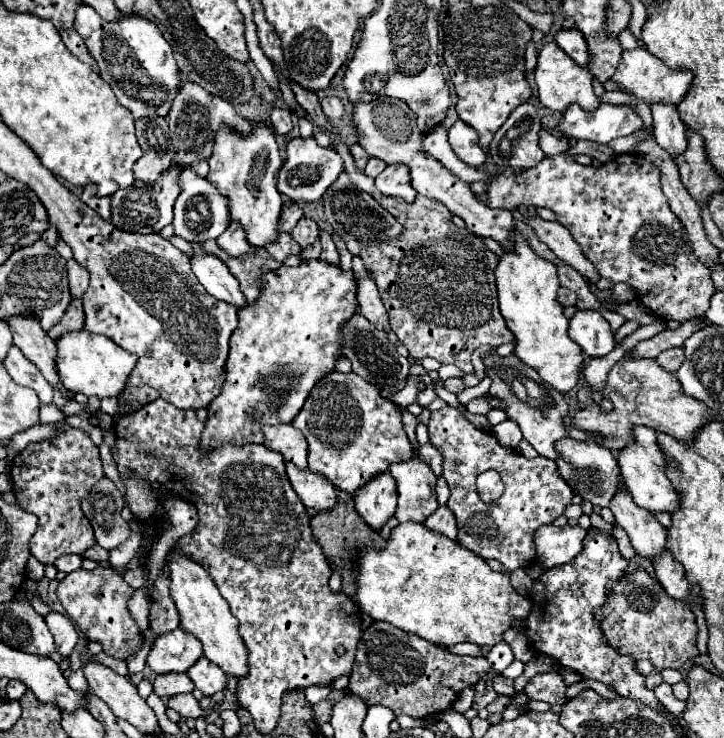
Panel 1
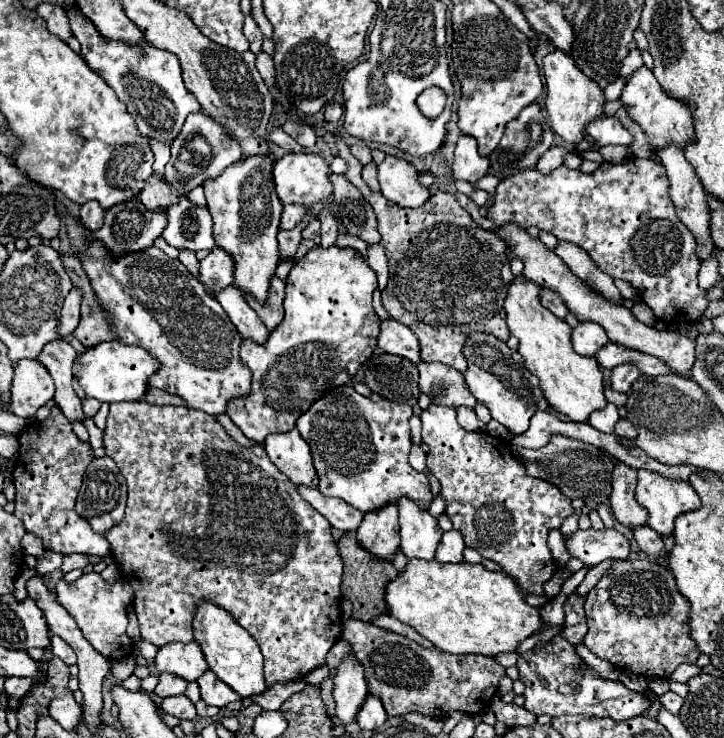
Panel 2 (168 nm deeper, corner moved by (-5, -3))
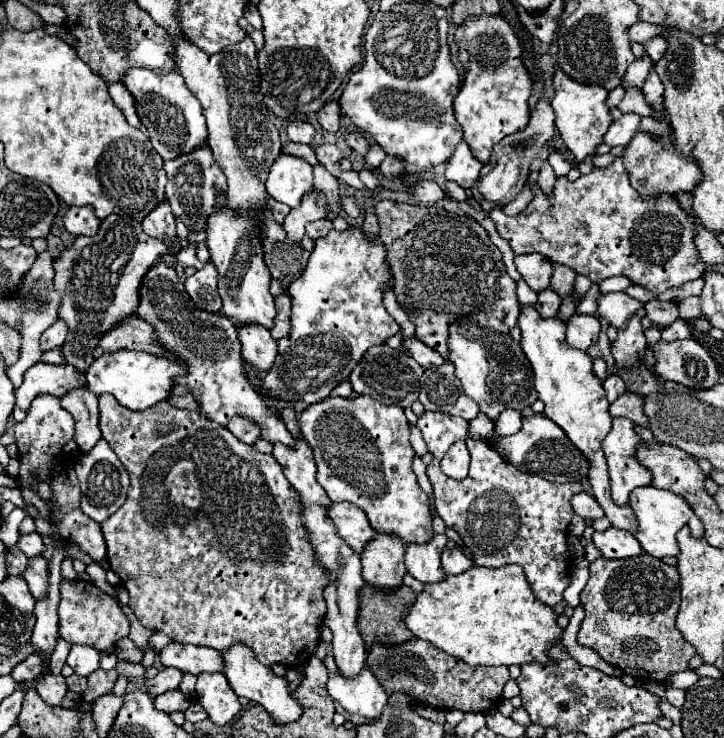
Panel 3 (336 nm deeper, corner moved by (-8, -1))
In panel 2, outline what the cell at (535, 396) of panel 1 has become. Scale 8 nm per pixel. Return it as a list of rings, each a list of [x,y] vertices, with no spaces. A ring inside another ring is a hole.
[[[482,332],[468,336],[464,356],[468,360],[468,370],[464,374],[466,386],[476,400],[484,402],[490,408],[492,418],[504,424],[512,434],[524,434],[532,414],[538,410],[538,400],[542,400],[542,388],[538,378],[528,372],[522,356],[502,344],[496,336]]]

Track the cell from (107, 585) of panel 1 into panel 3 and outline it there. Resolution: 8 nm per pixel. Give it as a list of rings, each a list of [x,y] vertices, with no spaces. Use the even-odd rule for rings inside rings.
[[[75,580],[61,584],[61,602],[59,602],[59,636],[71,644],[87,644],[99,652],[115,648],[115,644],[129,634],[129,620],[125,618],[121,606],[115,598],[101,592],[93,582]]]

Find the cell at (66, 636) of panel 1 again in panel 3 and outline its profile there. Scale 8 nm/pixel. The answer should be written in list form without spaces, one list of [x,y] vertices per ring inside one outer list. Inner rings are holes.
[[[73,644],[67,656],[67,664],[79,676],[89,676],[91,672],[95,672],[99,668],[99,660],[101,660],[101,653],[87,645]]]

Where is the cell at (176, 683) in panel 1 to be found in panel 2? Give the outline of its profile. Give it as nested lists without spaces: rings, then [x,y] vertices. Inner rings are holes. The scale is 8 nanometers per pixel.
[[[166,672],[166,674],[160,674],[158,680],[160,680],[160,682],[158,682],[156,690],[154,690],[154,694],[156,694],[158,698],[168,698],[168,696],[184,694],[186,688],[188,688],[188,682],[186,682],[186,680],[178,678],[178,676],[174,676],[174,674],[168,674],[168,672]]]

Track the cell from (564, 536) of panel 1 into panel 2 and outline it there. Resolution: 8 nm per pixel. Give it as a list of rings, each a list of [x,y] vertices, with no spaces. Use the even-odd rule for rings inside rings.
[[[576,530],[564,542],[570,556],[582,560],[586,566],[596,566],[606,558],[626,560],[630,554],[628,540],[616,530]]]

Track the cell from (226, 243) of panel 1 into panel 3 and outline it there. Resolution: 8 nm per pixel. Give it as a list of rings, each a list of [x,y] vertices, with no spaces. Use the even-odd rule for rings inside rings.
[[[211,262],[207,264],[207,268],[197,270],[191,278],[185,280],[185,292],[191,296],[197,310],[221,310],[221,298],[217,294],[217,270],[213,270]]]

